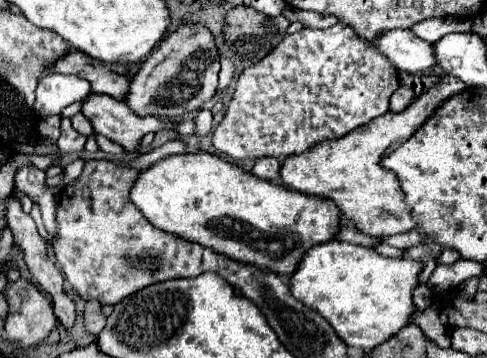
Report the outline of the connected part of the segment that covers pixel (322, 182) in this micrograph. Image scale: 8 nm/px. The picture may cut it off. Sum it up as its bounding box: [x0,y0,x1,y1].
[280,74,466,236]

